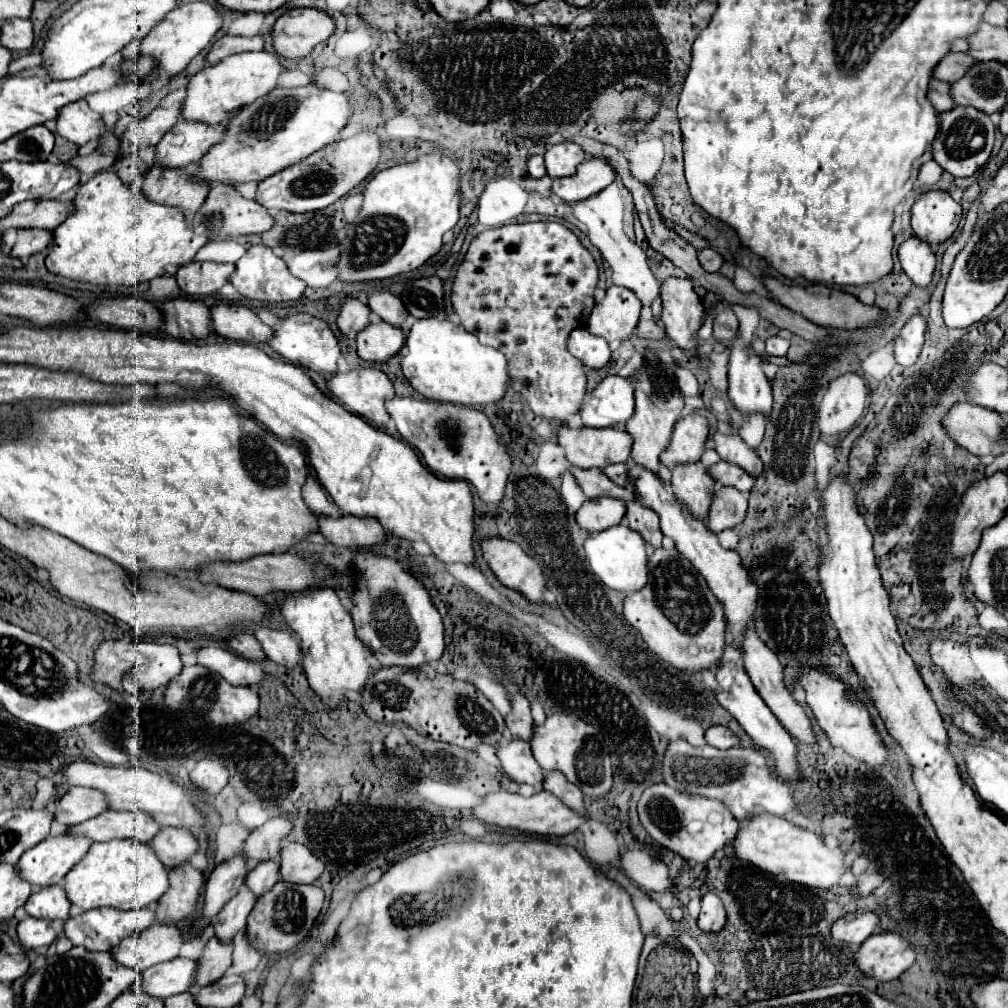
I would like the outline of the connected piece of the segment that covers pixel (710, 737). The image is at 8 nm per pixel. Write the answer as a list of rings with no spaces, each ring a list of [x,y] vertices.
[[[713,725],[705,731],[705,741],[711,747],[719,747],[719,749],[731,749],[739,745],[739,739],[723,725]]]

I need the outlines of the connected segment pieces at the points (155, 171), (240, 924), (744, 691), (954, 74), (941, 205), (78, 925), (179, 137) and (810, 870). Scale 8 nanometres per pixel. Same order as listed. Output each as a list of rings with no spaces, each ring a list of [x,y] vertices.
[[[155,165],[145,177],[141,193],[159,205],[179,207],[187,221],[191,221],[209,193],[209,183],[191,181],[189,169],[163,169]]]
[[[241,887],[241,891],[221,909],[221,913],[215,917],[213,921],[213,929],[215,929],[215,937],[221,943],[231,943],[233,937],[245,929],[247,925],[247,915],[251,913],[253,905],[255,905],[255,895],[247,889]]]
[[[727,661],[727,663],[721,663],[721,667],[717,669],[715,677],[717,677],[717,681],[719,681],[721,689],[723,689],[717,695],[719,705],[723,705],[739,721],[739,725],[747,731],[747,735],[753,739],[755,745],[759,745],[761,749],[765,749],[769,753],[767,757],[773,761],[773,769],[775,769],[775,773],[781,779],[785,779],[785,781],[799,781],[801,775],[799,775],[799,767],[797,767],[795,743],[793,743],[791,735],[783,729],[783,725],[777,721],[777,717],[765,707],[763,699],[759,697],[759,693],[753,687],[749,675],[739,671],[739,667],[735,663]]]
[[[947,53],[933,69],[933,79],[945,81],[945,83],[955,83],[957,79],[963,77],[963,73],[975,63],[973,57],[967,53]]]
[[[925,191],[911,209],[911,227],[929,245],[947,241],[961,221],[961,205],[945,191]]]
[[[91,909],[85,911],[81,915],[69,917],[65,921],[65,937],[73,943],[73,945],[83,945],[89,951],[111,951],[121,939],[135,935],[143,929],[147,929],[149,925],[155,923],[155,915],[151,909],[137,909],[137,911],[119,911],[119,909]]]
[[[183,119],[161,137],[155,147],[157,153],[153,161],[163,163],[165,167],[193,165],[209,151],[211,145],[221,141],[225,127],[225,123],[217,127],[207,127],[205,123],[193,123]]]
[[[759,813],[753,815],[745,825],[739,827],[733,839],[733,853],[737,859],[755,865],[763,873],[783,875],[793,883],[805,887],[821,887],[829,889],[839,883],[839,877],[845,869],[845,847],[839,845],[835,849],[827,847],[821,837],[809,829],[801,829],[791,821],[771,815]]]

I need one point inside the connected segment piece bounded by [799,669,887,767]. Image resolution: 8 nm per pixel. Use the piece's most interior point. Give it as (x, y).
(846, 721)

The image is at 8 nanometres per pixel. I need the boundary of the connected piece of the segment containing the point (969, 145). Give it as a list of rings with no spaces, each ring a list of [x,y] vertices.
[[[955,107],[951,111],[939,113],[939,131],[933,139],[933,159],[955,177],[973,175],[991,155],[995,139],[995,125],[989,115],[975,107]]]

